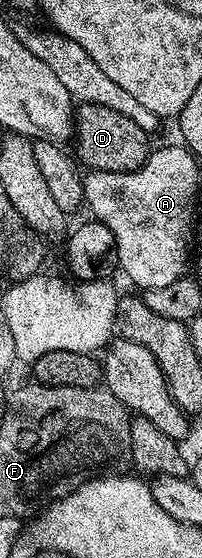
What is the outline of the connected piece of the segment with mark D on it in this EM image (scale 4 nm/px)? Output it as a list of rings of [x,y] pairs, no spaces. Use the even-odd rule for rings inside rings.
[[[78,104],[76,108],[76,141],[81,163],[96,171],[132,172],[144,167],[152,151],[151,137],[132,118],[108,110],[108,106]],[[82,155],[82,156],[81,156]],[[86,164],[87,165],[86,165]]]

